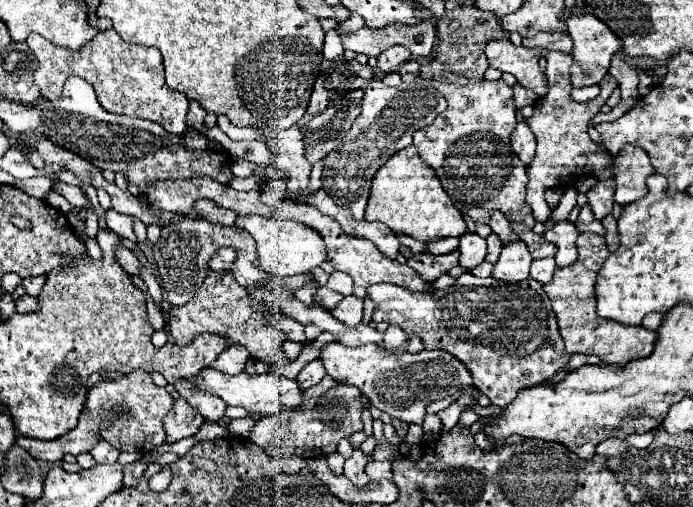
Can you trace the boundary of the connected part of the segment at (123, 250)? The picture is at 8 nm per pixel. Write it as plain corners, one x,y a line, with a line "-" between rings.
121,245
115,249
115,259
129,275
139,275
139,259
133,255
133,251

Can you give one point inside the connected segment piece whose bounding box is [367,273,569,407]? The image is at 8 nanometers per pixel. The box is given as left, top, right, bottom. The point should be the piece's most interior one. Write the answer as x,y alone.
503,333

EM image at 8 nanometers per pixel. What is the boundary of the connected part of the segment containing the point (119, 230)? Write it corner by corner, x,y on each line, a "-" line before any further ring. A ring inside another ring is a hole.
107,209
107,211
105,211
105,219
107,219
107,227
109,227
111,231
115,231
117,235
121,235
121,237
133,241
133,243
137,241
137,239
135,239
135,233
133,233
133,219
131,219
131,217
121,215
121,213
117,213
115,209

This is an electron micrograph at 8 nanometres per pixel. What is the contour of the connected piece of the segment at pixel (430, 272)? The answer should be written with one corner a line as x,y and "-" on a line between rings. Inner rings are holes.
459,251
447,253
447,255
433,255
433,253
421,253
407,259
407,265
415,269
425,281
435,281
443,273
447,273
451,267
455,267
459,261

